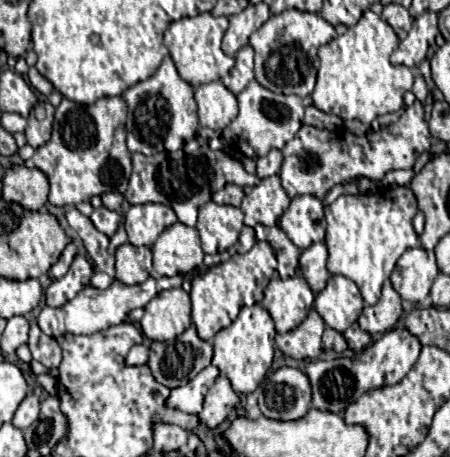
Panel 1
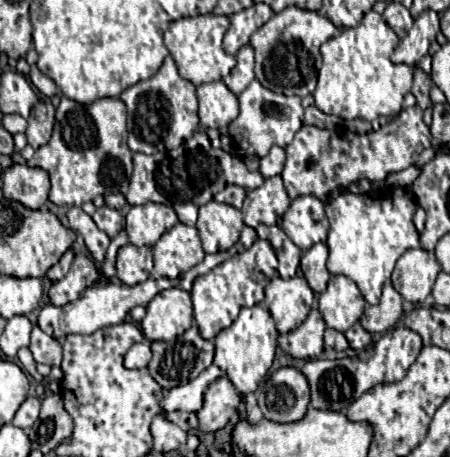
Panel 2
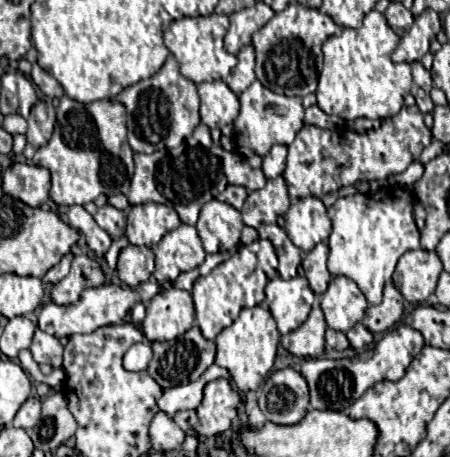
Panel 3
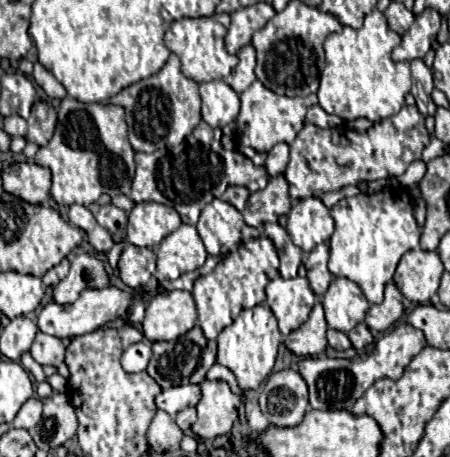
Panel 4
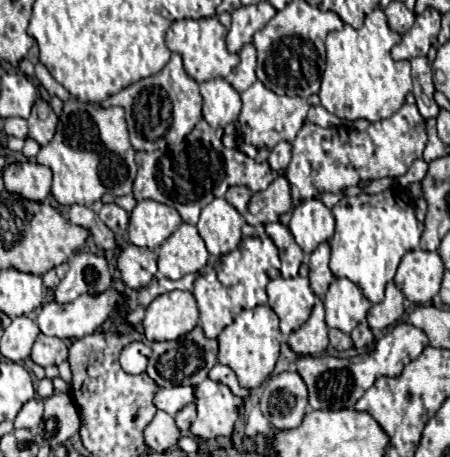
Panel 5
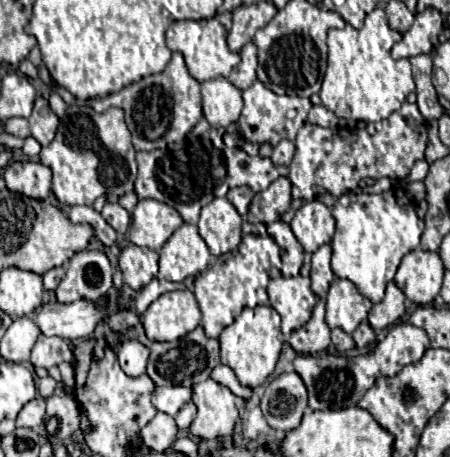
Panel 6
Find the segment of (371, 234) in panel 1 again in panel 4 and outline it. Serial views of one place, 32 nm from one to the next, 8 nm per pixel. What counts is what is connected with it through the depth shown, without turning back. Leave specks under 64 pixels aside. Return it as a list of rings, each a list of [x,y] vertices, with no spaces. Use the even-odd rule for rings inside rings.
[[[384,188],[378,194],[358,194],[342,198],[330,210],[336,230],[330,238],[328,268],[334,276],[344,276],[360,286],[370,304],[384,300],[384,286],[392,280],[400,258],[420,242],[420,224],[414,218],[412,196],[406,188]]]

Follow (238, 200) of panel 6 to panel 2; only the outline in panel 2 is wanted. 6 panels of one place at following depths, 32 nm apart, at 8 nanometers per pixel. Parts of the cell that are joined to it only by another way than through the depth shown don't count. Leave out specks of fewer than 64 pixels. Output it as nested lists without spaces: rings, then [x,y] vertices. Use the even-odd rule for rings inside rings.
[[[226,186],[222,192],[218,192],[214,196],[216,202],[224,202],[224,204],[230,204],[234,208],[242,208],[242,202],[244,202],[244,196],[246,196],[246,190],[240,188],[240,186]]]

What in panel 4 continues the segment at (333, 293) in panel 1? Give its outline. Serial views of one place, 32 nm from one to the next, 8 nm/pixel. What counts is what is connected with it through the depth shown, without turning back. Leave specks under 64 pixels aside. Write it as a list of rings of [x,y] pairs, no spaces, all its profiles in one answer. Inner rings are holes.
[[[334,278],[328,292],[322,298],[322,306],[326,302],[326,322],[328,328],[340,330],[340,332],[350,332],[358,322],[364,320],[370,302],[358,288],[348,278]]]

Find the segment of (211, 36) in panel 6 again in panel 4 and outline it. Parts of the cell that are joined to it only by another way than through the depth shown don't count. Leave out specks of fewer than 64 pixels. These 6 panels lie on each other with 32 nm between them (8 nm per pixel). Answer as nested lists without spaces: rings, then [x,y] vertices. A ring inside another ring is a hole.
[[[214,14],[208,18],[184,18],[172,22],[172,26],[166,32],[166,46],[170,52],[178,54],[182,62],[182,72],[192,78],[194,82],[208,82],[216,78],[226,78],[228,72],[238,64],[238,56],[228,54],[224,46],[224,36],[228,32],[230,16],[228,14]]]

